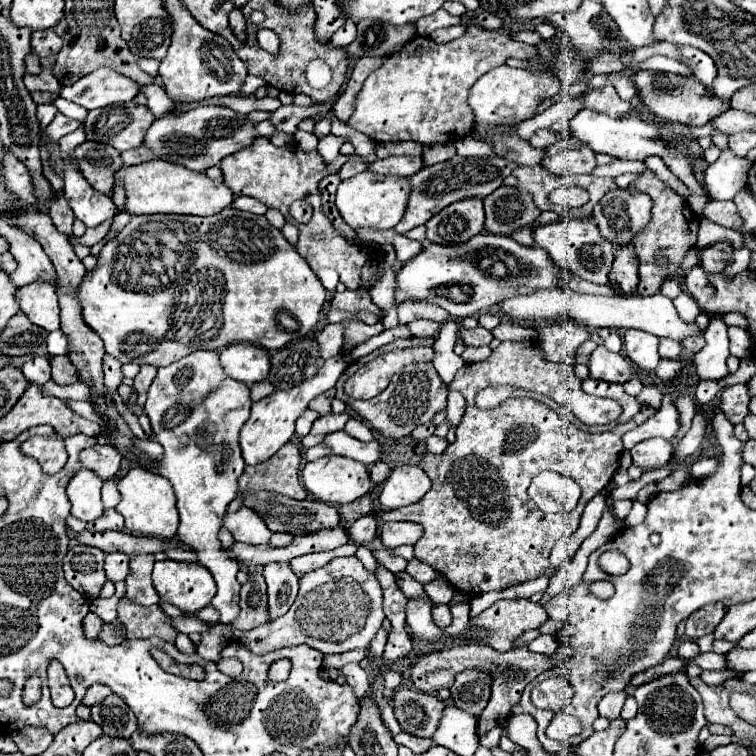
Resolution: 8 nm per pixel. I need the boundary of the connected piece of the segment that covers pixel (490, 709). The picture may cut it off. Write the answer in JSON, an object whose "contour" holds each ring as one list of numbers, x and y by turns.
{"contour":[[463,641,463,643,455,643,451,647,445,647,441,651,431,651,431,653,423,653,423,655,413,657,411,665,409,665,409,679,413,681,415,689,419,689,423,693,435,693,441,687,451,687,453,677,465,669,485,671,493,679,493,685,491,685,489,705,485,707,485,711,477,719,477,735,483,737,493,727,505,723,505,719,511,713,511,707,515,703,519,703,521,693,523,693,527,683,531,683,539,673,543,673,547,669,555,669,555,667,557,667,557,663,551,661,551,657,543,657,541,653,533,653,527,647,513,647,505,653,499,653,499,651,491,649,489,645,479,645,475,641]]}

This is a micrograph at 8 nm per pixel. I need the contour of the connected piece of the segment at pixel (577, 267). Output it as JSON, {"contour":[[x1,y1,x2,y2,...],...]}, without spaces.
{"contour":[[565,219,561,223,539,225,533,229,535,245,545,249,551,261,567,271,573,271,581,279,587,279,597,285,609,283,609,269,613,265,613,245,599,235,599,229,593,219]]}

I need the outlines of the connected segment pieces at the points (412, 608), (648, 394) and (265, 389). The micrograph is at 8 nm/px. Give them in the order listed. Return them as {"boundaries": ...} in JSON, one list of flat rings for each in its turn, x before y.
{"boundaries":[[[409,599,407,603,407,627,411,629,411,635,415,639,425,641,441,641,449,637,443,627,437,627,431,613,431,603,425,599]],[[645,385,645,387,641,389,641,393,637,395,637,399,639,399,641,403,645,403,645,405,651,405,651,407,659,409,659,405,661,405,661,391,659,391,659,387,655,387,655,385]],[[259,381,259,383,251,385,251,399,253,399,253,401,259,401,259,399,271,395,273,391,275,391,275,387,273,387,269,381]]]}

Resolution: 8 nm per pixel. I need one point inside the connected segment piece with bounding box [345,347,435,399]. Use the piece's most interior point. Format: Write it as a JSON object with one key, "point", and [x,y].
{"point":[371,379]}

